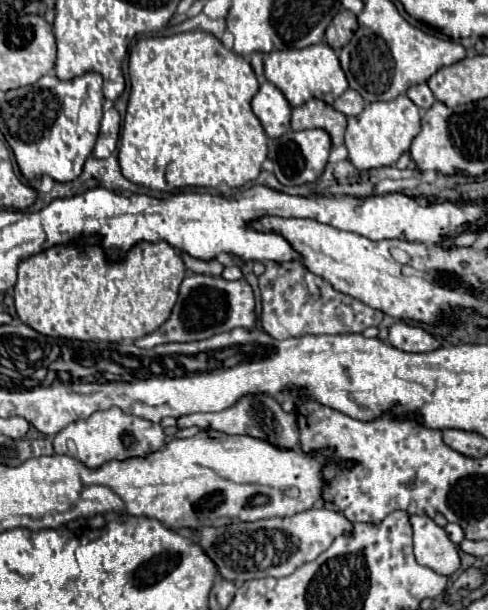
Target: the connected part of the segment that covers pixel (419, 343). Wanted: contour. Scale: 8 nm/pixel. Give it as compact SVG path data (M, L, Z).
M395 322L389 328L389 344L393 344L403 352L431 352L443 346L443 338L429 334L419 326L407 322Z

